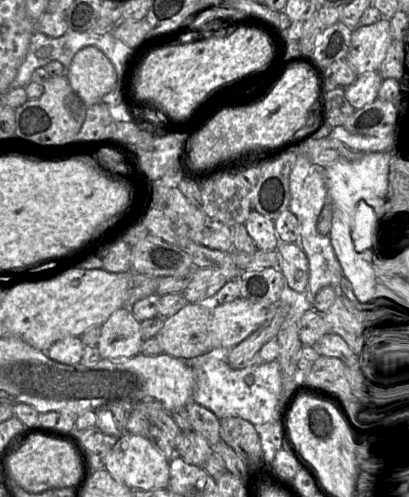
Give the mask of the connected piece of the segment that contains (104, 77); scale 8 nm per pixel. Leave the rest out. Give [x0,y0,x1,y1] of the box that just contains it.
[65,47,117,107]

